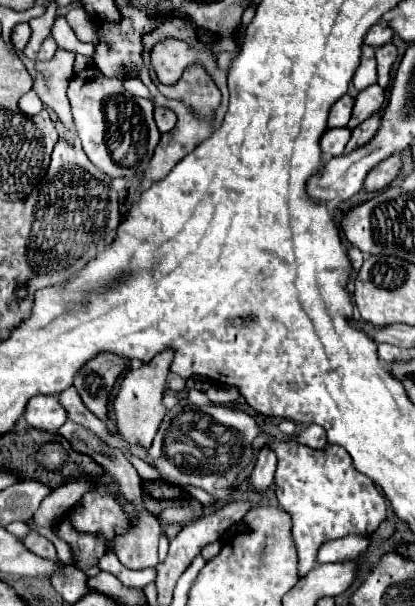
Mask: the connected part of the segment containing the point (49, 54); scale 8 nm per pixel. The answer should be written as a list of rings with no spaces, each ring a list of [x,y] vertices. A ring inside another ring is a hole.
[[[47,36],[47,38],[43,40],[43,44],[41,44],[41,50],[37,52],[37,60],[49,60],[49,58],[53,58],[55,50],[57,50],[55,40],[53,40],[51,36]]]

